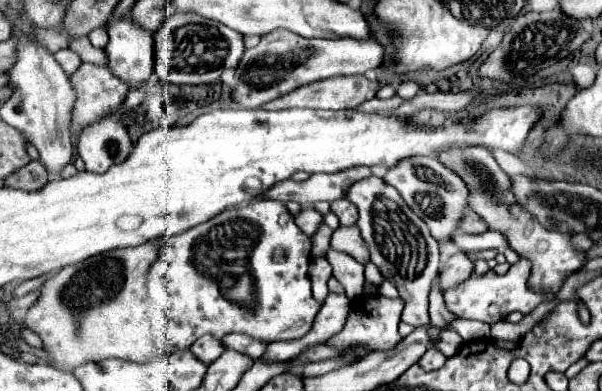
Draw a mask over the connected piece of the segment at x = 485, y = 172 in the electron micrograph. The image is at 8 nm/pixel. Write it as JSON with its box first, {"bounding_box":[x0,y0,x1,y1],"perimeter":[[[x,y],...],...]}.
{"bounding_box":[439,148,585,292],"perimeter":[[[485,148],[449,150],[441,154],[439,160],[451,170],[457,170],[457,174],[461,174],[461,178],[465,178],[469,186],[473,186],[473,198],[469,198],[469,206],[473,206],[473,212],[477,212],[483,220],[487,220],[491,230],[505,232],[509,238],[509,246],[519,256],[525,256],[533,262],[531,286],[535,290],[557,292],[563,280],[583,266],[585,254],[571,248],[569,234],[561,234],[557,230],[541,226],[537,220],[529,218],[529,214],[525,214],[519,206],[513,204],[513,198],[509,198],[509,176],[499,168],[491,152],[487,152]]]}

